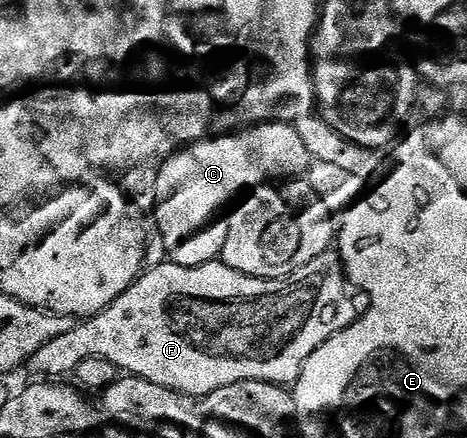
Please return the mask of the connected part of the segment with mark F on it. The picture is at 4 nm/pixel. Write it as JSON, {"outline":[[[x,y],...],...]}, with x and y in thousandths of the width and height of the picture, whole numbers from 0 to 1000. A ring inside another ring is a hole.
{"outline":[[[713,568],[694,573],[683,587],[675,587],[675,596],[666,596],[647,619],[619,630],[617,637],[548,637],[495,614],[478,596],[439,600],[433,610],[394,610],[381,600],[355,596],[343,600],[338,610],[319,610],[229,708],[216,710],[195,728],[167,735],[135,769],[122,769],[118,779],[92,788],[92,797],[84,797],[84,806],[75,806],[62,817],[58,838],[60,845],[66,842],[79,854],[73,858],[122,870],[133,863],[128,856],[154,858],[169,842],[169,833],[178,833],[178,824],[186,824],[195,815],[212,815],[238,824],[238,833],[246,833],[253,849],[268,856],[293,856],[332,879],[349,879],[358,888],[375,888],[383,897],[415,906],[445,906],[452,897],[460,897],[460,888],[478,888],[486,879],[503,879],[520,870],[627,879],[645,858],[649,833],[670,806],[681,801],[709,769],[717,769],[717,760],[739,756],[752,740],[764,735],[769,726],[764,680],[769,680],[769,667],[739,630],[739,605],[730,598],[728,580]]]}

